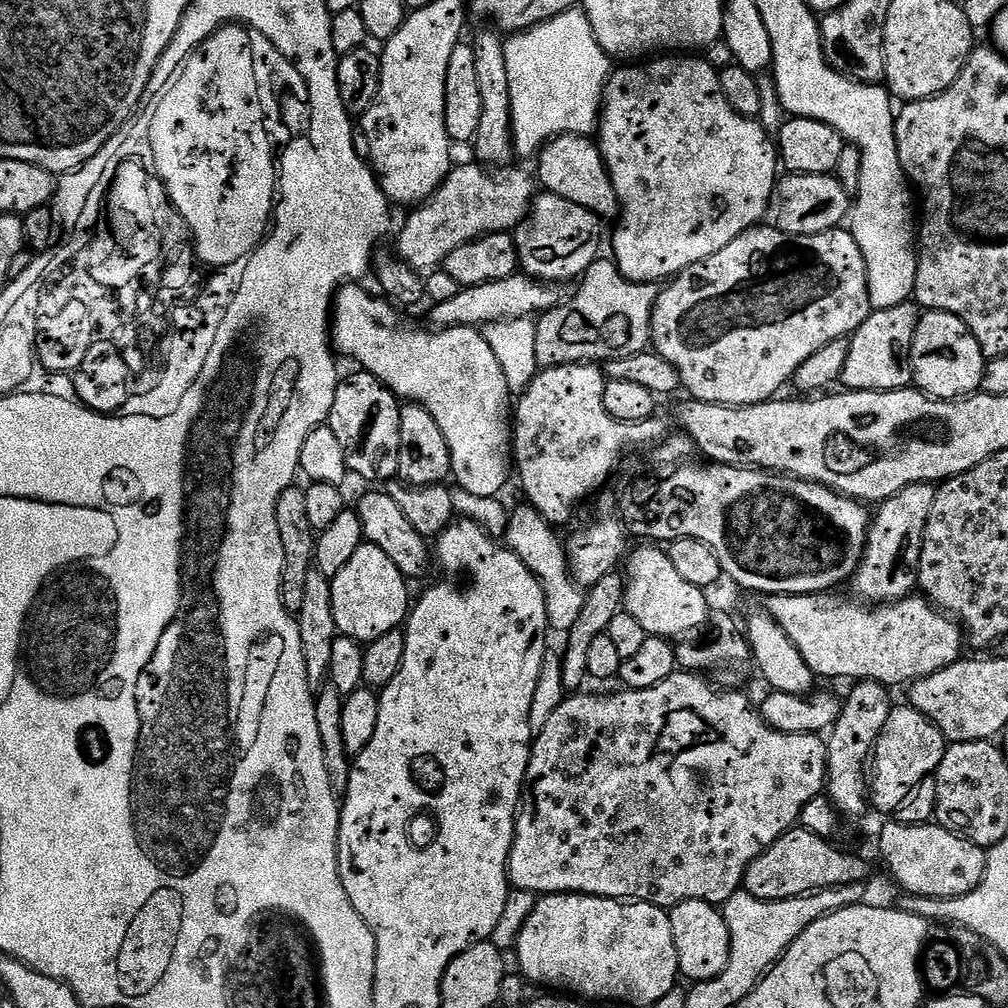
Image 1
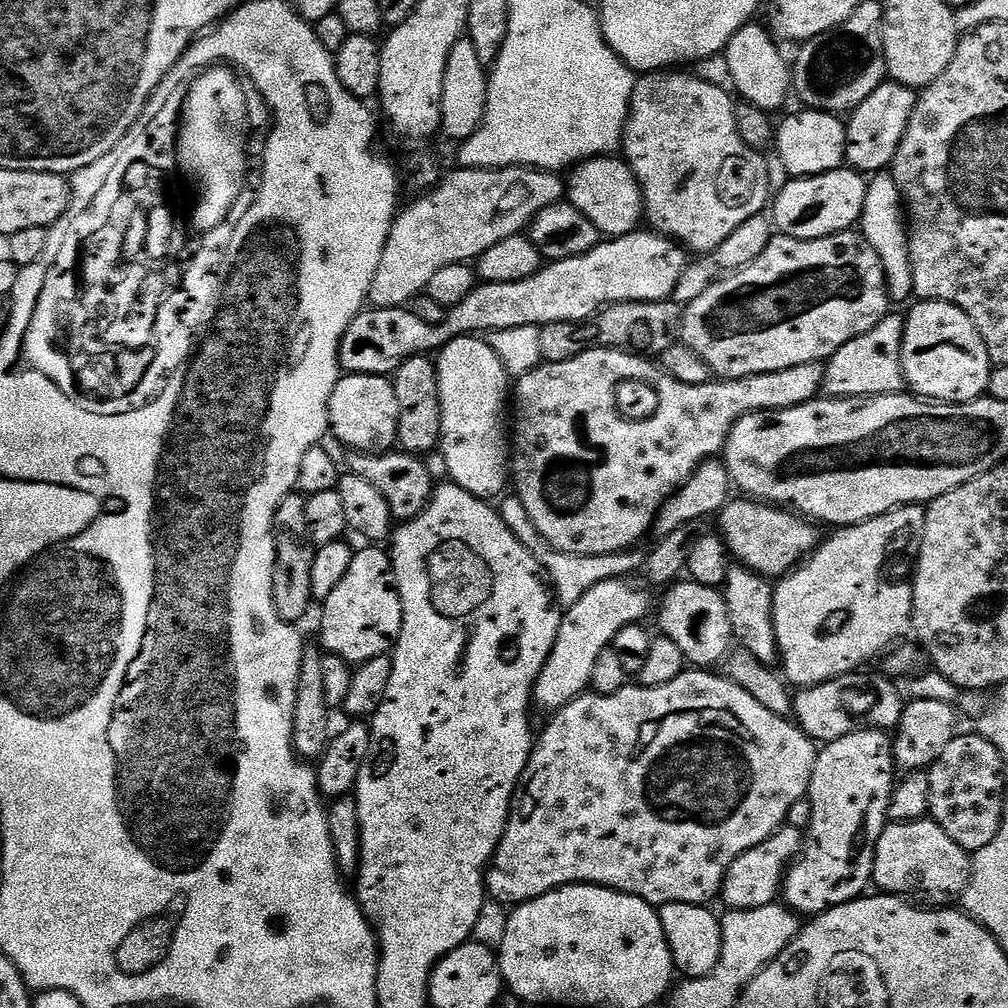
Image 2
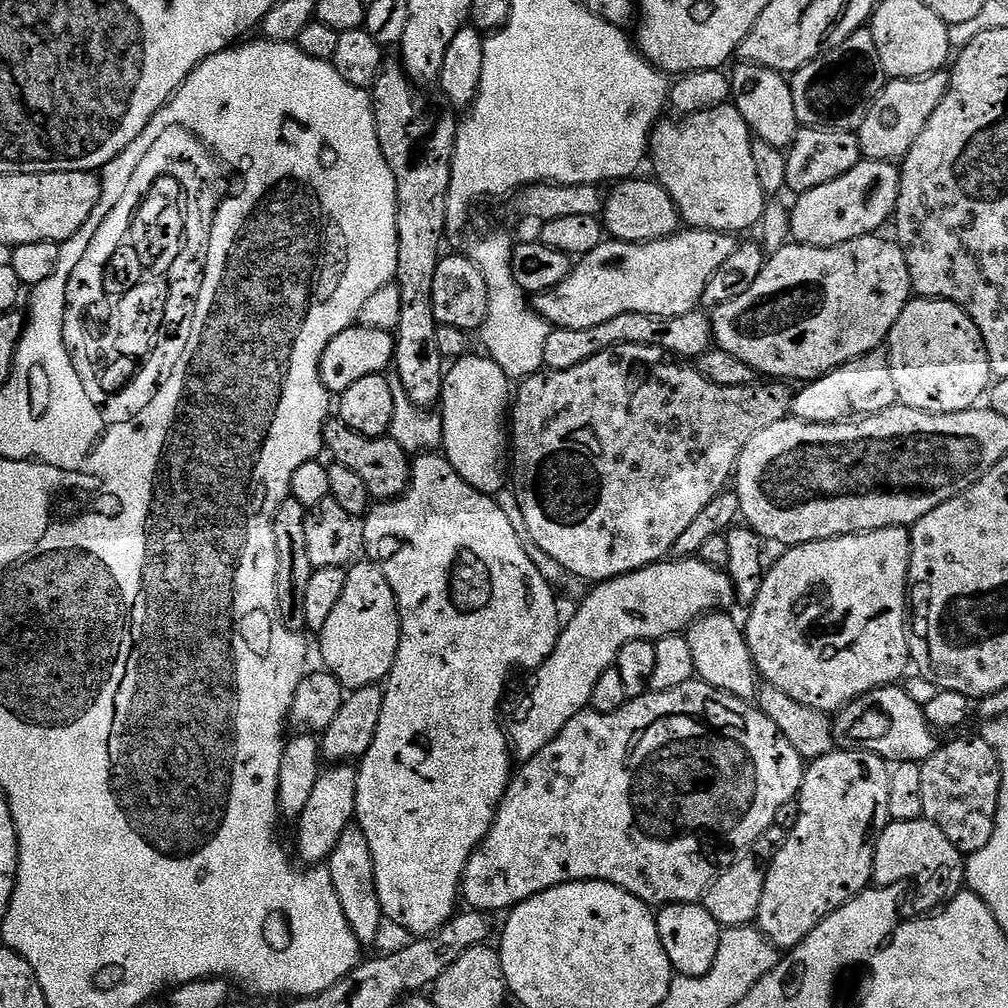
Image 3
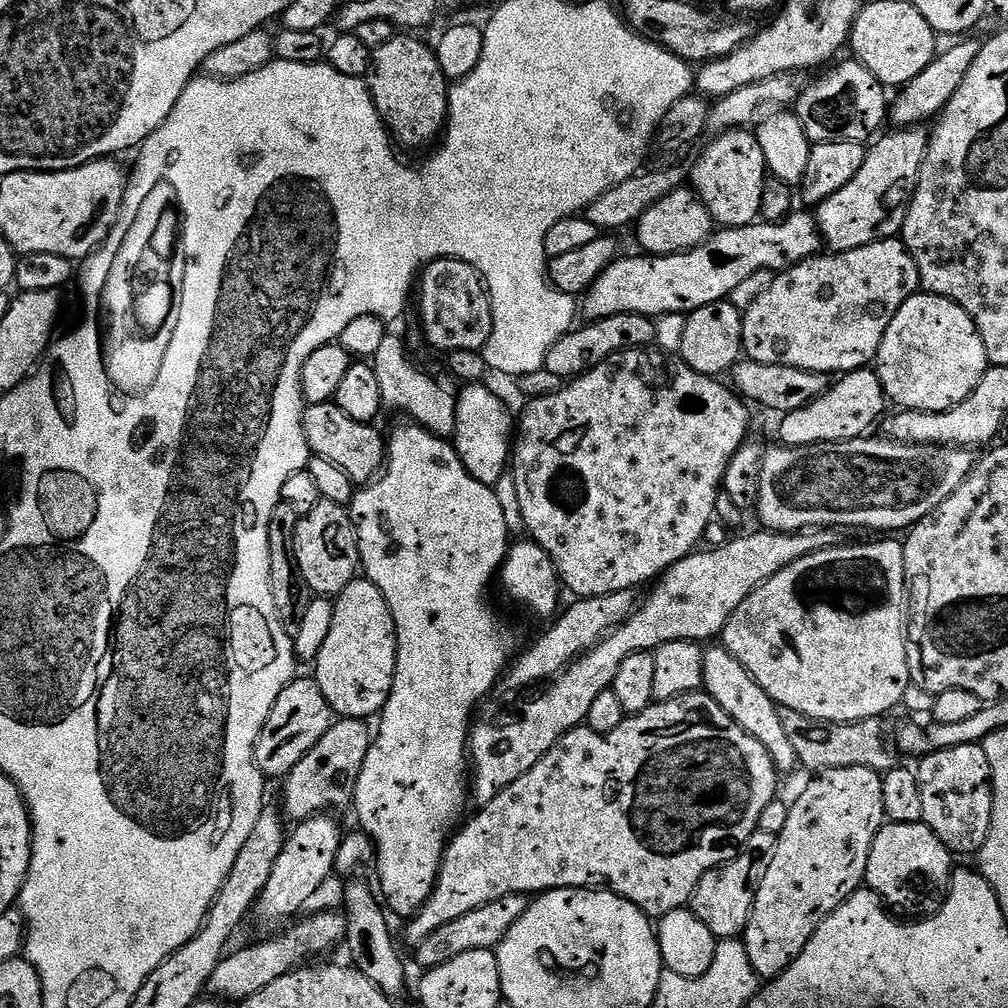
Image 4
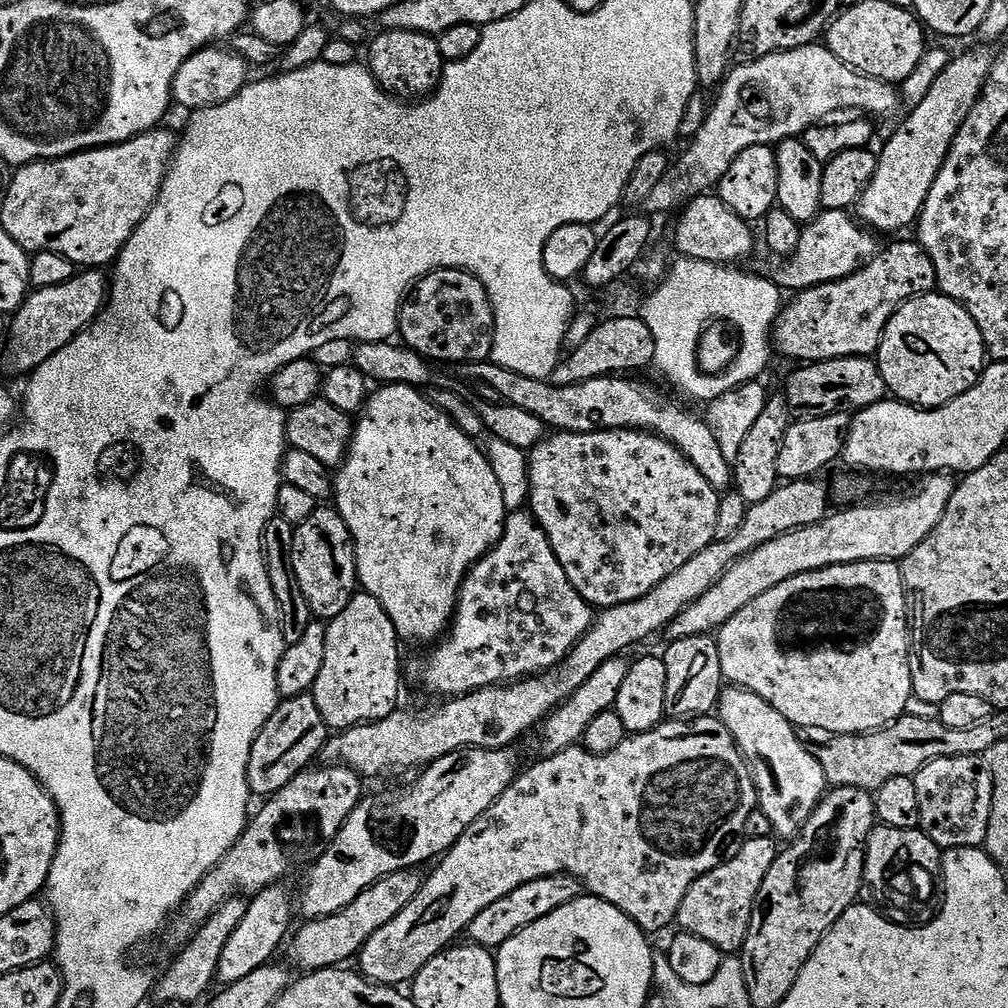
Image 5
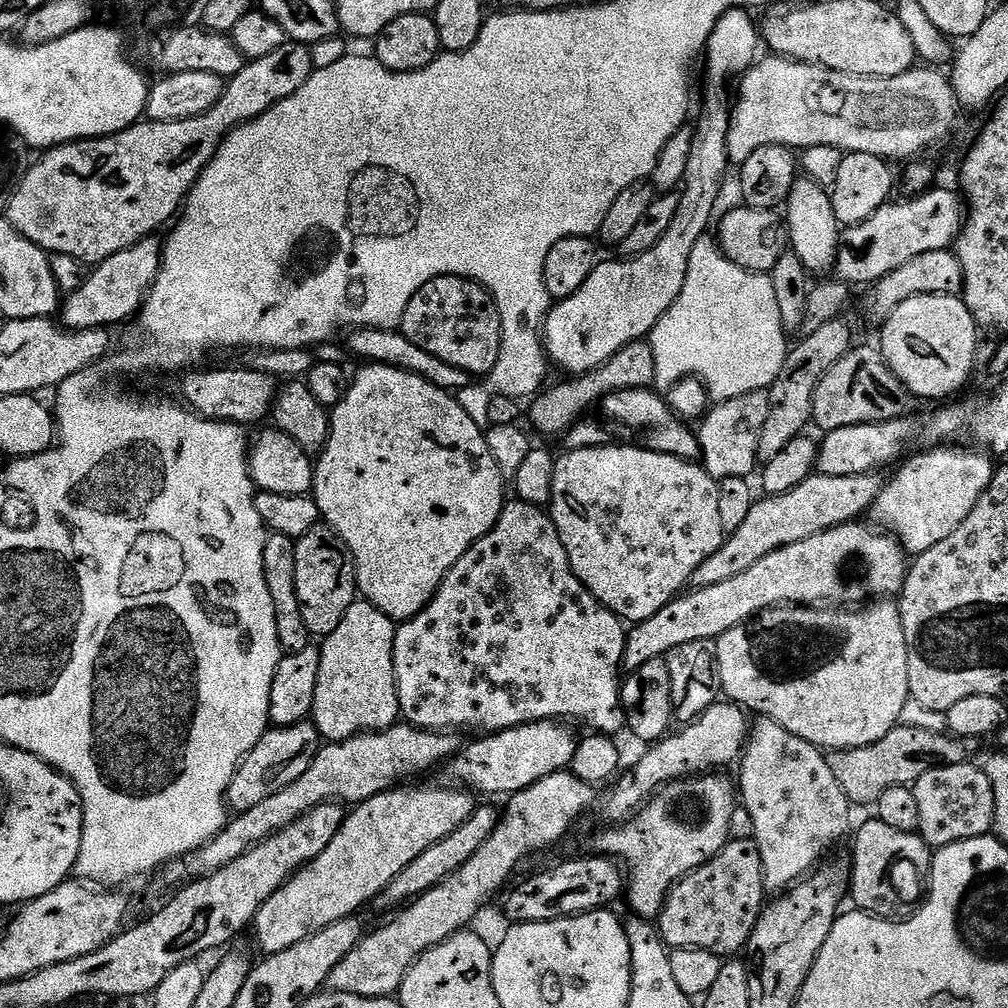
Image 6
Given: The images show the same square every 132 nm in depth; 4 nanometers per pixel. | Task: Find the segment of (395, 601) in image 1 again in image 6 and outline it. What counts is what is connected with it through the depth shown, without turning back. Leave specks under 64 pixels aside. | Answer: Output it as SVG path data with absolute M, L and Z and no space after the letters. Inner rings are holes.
M360 598L350 606L350 610L346 610L346 618L338 622L338 630L323 637L319 645L318 686L314 690L314 706L310 720L325 741L349 740L351 736L358 736L362 732L381 732L383 728L390 728L401 719L394 670L396 629L397 625L386 614L382 614L382 610Z

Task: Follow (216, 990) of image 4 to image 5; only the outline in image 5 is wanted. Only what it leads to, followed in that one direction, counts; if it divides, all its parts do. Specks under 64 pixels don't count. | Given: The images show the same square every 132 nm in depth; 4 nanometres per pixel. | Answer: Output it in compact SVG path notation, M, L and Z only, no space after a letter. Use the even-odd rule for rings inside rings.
M405 870L383 876L381 880L374 882L374 886L362 890L362 894L358 894L358 898L350 902L350 906L338 910L338 914L301 923L301 928L295 929L290 940L293 962L301 964L305 973L347 965L347 960L351 956L353 959L371 936L378 934L382 926L394 922L394 918L398 918L398 914L402 914L402 910L406 910L406 906L414 902L422 883L420 874L416 870Z

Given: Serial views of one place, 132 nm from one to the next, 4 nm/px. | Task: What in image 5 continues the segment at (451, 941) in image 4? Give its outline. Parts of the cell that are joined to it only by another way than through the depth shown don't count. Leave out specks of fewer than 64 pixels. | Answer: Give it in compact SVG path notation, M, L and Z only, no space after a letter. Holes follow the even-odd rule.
M565 872L538 878L534 882L526 882L526 886L518 886L518 890L510 890L506 898L498 898L494 906L486 906L486 910L482 910L482 914L478 914L474 922L470 922L466 930L467 939L477 944L479 948L498 950L507 940L514 938L518 930L526 930L526 926L534 926L538 918L546 918L546 914L554 914L558 906L566 906L566 902L574 902L581 894L580 881L566 875Z

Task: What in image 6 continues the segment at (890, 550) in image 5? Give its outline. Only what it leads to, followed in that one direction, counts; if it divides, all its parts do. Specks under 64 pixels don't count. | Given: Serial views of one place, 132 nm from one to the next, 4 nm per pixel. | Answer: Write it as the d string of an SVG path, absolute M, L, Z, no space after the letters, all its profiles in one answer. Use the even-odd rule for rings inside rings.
M932 446L921 456L912 457L892 478L892 481L881 487L878 498L870 509L871 523L877 529L896 537L905 553L913 557L921 556L930 546L938 546L945 538L950 538L966 518L970 518L970 510L978 506L978 498L990 486L994 471L994 460L987 451L977 450L972 446Z

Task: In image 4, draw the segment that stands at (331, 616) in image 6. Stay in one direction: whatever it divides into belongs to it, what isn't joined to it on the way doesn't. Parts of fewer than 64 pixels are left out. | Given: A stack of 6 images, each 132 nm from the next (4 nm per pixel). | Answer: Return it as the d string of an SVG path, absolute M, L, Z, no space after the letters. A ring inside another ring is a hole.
M321 499L310 514L301 516L298 522L298 530L294 530L294 554L298 566L302 570L302 578L308 583L309 593L315 594L320 598L335 598L339 596L350 582L357 579L361 571L360 547L356 537L356 523L352 521L352 513L343 504L335 504L329 500Z

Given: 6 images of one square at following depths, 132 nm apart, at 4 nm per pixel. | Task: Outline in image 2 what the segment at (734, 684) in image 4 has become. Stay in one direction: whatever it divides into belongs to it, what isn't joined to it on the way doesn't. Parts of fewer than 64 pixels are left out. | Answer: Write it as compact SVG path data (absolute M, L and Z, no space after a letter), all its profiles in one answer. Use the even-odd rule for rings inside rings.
M691 578L673 583L668 590L669 592L664 596L664 605L660 608L659 631L675 642L689 665L716 666L712 664L718 663L720 659L721 663L729 655L733 647L731 644L734 644L723 595L717 589L697 584Z

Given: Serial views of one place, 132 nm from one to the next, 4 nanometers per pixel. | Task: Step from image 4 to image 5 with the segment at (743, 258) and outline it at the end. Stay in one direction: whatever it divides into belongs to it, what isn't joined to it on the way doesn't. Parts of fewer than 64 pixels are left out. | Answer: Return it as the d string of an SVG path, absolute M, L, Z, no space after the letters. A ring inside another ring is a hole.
M823 209L811 223L803 225L800 232L796 252L777 263L780 265L770 273L770 279L777 288L789 288L792 294L822 286L826 282L838 282L872 261L878 251L877 237L855 215L845 210Z

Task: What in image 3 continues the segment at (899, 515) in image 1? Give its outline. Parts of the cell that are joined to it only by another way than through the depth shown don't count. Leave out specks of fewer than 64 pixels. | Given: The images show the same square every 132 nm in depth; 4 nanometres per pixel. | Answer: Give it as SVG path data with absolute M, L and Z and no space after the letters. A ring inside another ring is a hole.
M907 527L879 528L873 532L857 532L851 536L835 536L829 540L815 540L809 544L798 544L787 549L788 552L776 565L769 567L764 574L764 581L756 595L756 601L747 609L748 625L743 625L744 639L748 641L748 649L752 661L756 663L756 671L767 683L778 686L790 698L802 702L806 706L816 708L820 712L835 714L860 696L873 692L876 688L887 688L895 685L896 680L910 668L910 632L906 627L906 605L910 600L908 583L908 567L912 553L912 533Z

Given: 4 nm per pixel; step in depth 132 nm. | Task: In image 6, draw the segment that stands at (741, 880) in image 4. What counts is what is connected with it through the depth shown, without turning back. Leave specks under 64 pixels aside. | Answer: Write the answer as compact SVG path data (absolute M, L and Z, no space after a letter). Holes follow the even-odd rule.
M729 839L727 846L713 860L706 862L701 868L695 868L672 887L658 917L660 937L672 950L693 948L706 950L721 958L732 958L747 949L748 939L752 936L761 912L764 911L765 903L762 854L758 850L755 839Z

